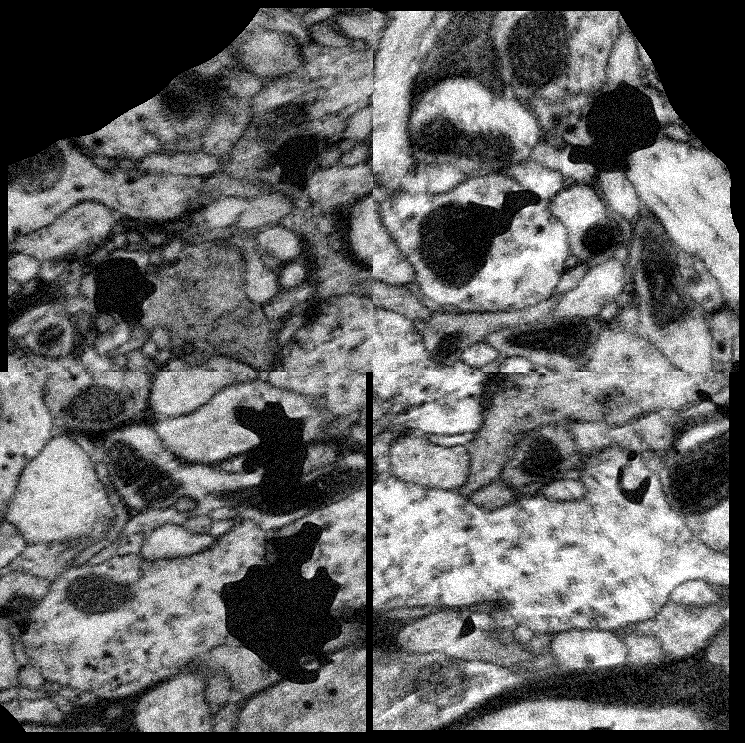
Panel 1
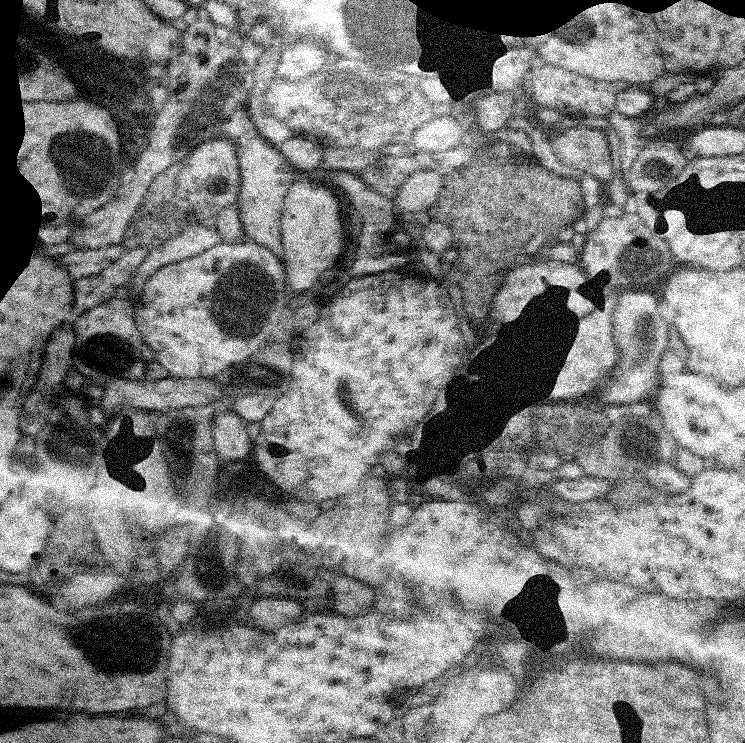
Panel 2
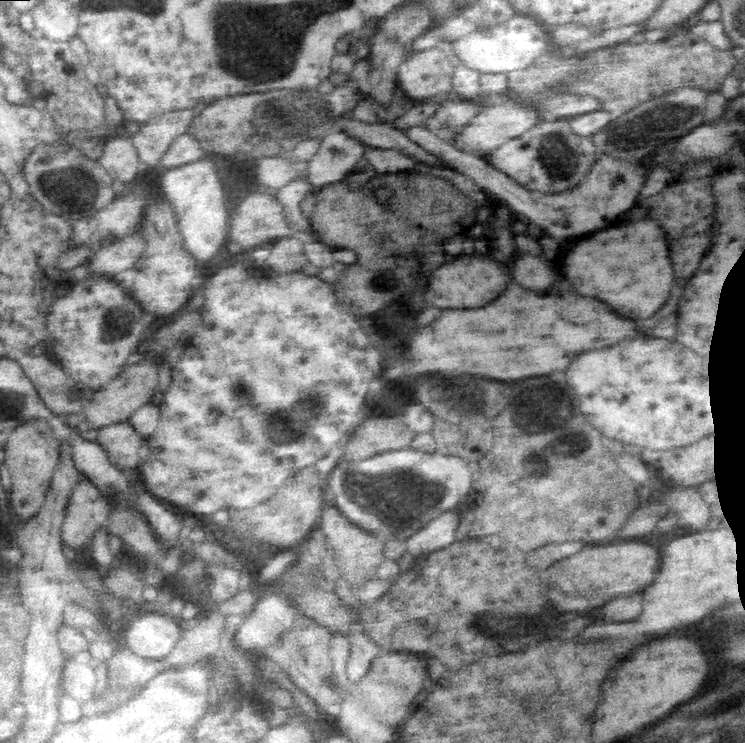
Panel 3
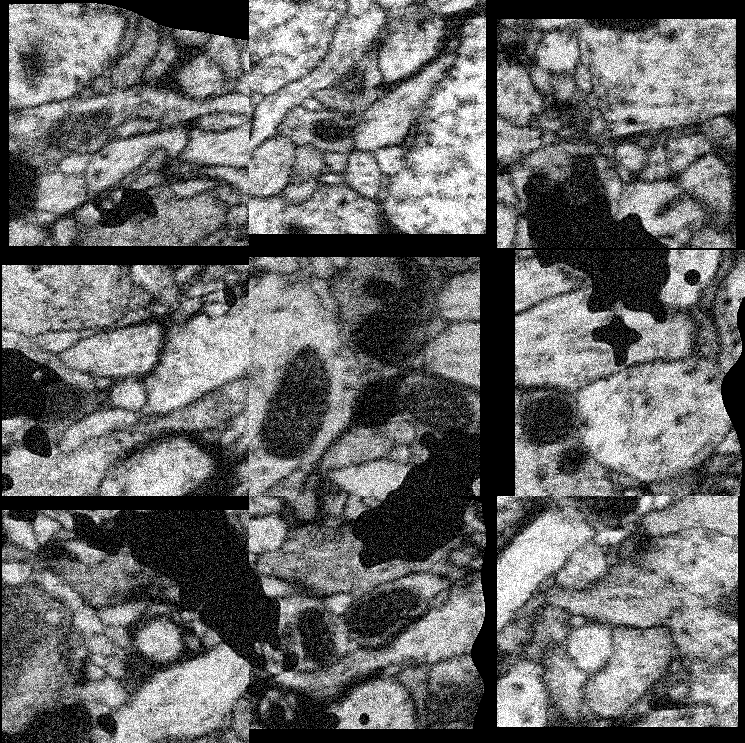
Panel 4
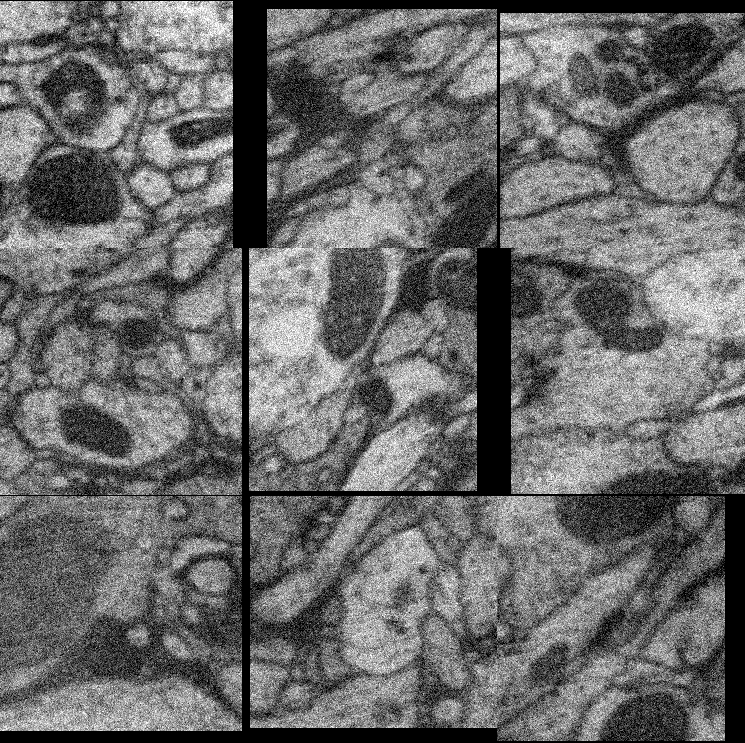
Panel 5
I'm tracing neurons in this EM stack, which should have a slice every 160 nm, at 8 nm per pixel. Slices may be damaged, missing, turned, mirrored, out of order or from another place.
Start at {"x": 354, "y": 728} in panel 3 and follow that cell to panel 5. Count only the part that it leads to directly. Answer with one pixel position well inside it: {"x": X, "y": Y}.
{"x": 491, "y": 568}

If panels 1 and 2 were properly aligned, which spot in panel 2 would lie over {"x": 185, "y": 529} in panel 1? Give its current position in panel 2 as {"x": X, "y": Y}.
{"x": 617, "y": 456}

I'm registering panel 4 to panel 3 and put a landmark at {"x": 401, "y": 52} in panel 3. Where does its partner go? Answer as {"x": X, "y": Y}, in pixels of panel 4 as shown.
{"x": 179, "y": 59}

